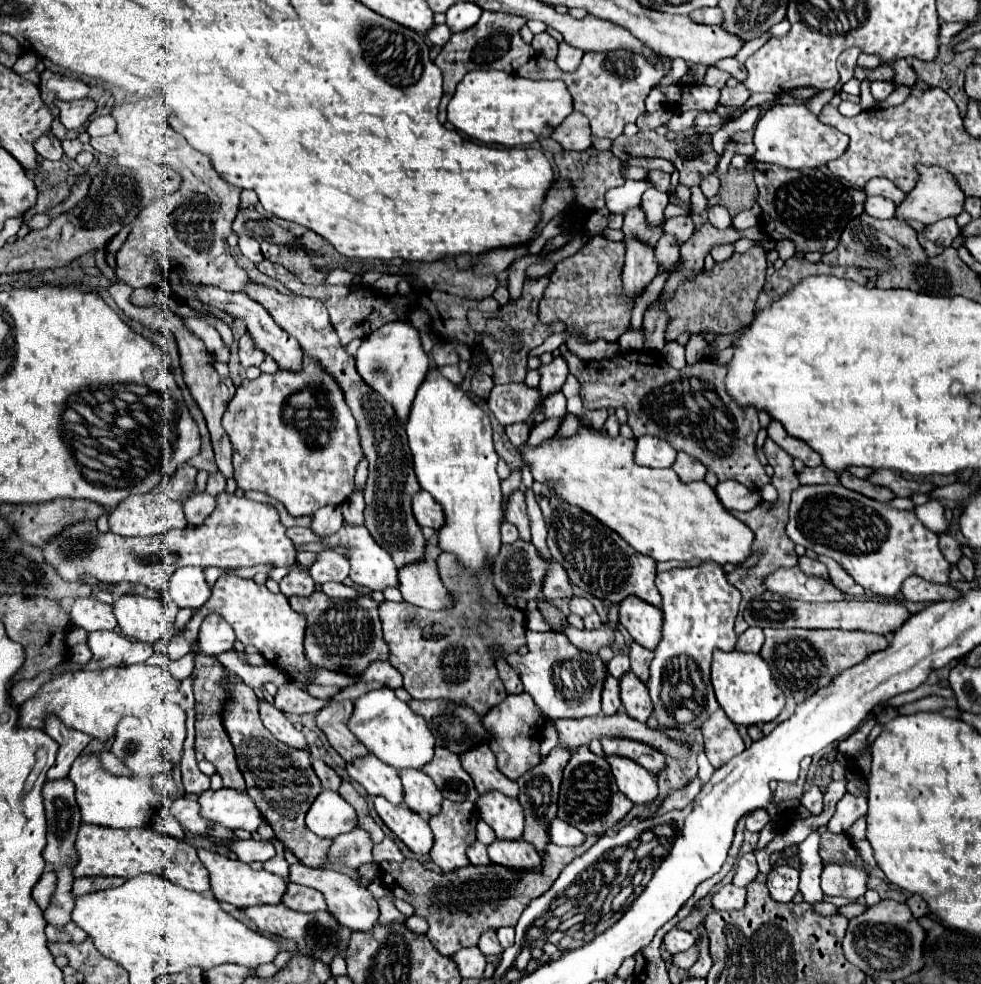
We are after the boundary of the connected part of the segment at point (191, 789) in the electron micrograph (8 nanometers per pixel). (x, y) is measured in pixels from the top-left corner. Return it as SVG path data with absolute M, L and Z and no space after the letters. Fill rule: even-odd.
M190 727L186 729L186 741L184 741L180 769L182 769L182 783L184 783L186 793L200 795L202 791L210 789L210 777L198 769L198 763L194 759L194 729L190 729Z

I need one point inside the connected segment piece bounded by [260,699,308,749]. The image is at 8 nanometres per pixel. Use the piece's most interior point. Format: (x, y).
(274, 720)

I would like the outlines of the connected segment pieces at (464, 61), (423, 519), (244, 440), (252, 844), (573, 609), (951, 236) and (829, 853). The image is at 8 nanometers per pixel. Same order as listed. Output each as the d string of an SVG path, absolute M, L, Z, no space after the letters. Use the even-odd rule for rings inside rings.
M484 11L480 21L460 33L454 33L450 37L450 41L442 47L440 55L436 57L436 65L442 69L444 73L444 97L440 103L440 113L438 119L440 123L446 123L446 107L448 101L452 99L456 85L462 81L462 77L472 71L472 69L500 69L506 73L516 73L532 55L532 47L526 45L520 35L518 29L526 23L524 17L512 15L512 13L494 13L494 11Z
M418 491L412 499L412 511L414 517L418 521L420 527L432 527L432 529L440 529L444 523L444 513L438 507L438 503L430 497L430 493L426 491Z
M304 353L304 357L306 361L302 361L302 373L286 373L284 369L280 369L274 375L260 373L258 379L242 381L222 417L222 425L234 447L234 479L238 487L244 491L262 491L278 499L294 517L316 513L324 505L344 503L354 491L354 471L358 461L362 459L358 425L346 405L346 399L342 397L342 389L338 389L338 381L334 381L334 377L330 377L330 373L326 373L324 369L318 369L318 365L314 365L314 359L308 353ZM308 387L312 389L316 405L318 395L324 395L326 411L330 411L332 417L332 423L326 423L326 427L324 423L302 423L304 417L298 419L298 409L290 405L290 397Z
M236 841L234 843L234 853L238 855L240 861L244 863L252 863L252 861L268 861L270 857L274 857L274 845L270 841Z
M572 597L570 599L570 613L578 615L578 617L586 617L592 611L595 611L595 608L588 599L584 599L584 597Z
M946 217L934 225L928 225L928 229L924 233L918 233L918 239L922 243L922 247L926 249L926 253L930 257L938 255L944 247L950 247L952 241L960 235L960 227L956 223L956 217Z
M826 831L820 843L820 857L826 863L854 863L858 859L858 853L846 833Z

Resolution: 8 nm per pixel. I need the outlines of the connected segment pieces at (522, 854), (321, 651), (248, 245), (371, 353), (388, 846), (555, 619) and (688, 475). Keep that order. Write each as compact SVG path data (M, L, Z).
M496 839L488 845L488 855L492 863L514 867L514 869L530 869L536 871L540 867L540 855L536 853L534 845L524 839L518 841L502 841Z
M314 591L310 597L290 597L288 601L306 619L304 653L312 665L344 675L360 675L372 661L388 659L376 601L364 595L356 599L330 599L322 591Z
M240 235L238 247L240 247L242 255L246 255L250 261L254 261L254 263L258 263L258 261L264 261L264 255L262 255L262 251L260 251L260 243L256 243L252 237Z
M390 321L364 337L356 353L356 369L358 373L362 373L362 379L372 389L376 389L382 397L386 397L388 403L392 403L398 419L404 421L410 413L410 405L414 401L418 387L426 379L430 359L422 349L418 329L410 321Z
M384 837L382 843L374 845L372 857L374 857L376 863L382 863L382 861L396 861L396 863L402 863L402 861L404 861L402 851L398 849L398 845L396 845L390 837Z
M538 599L538 611L542 613L544 621L550 625L552 631L556 631L556 633L564 633L566 627L570 627L568 617L566 617L558 607L554 607L548 599Z
M682 451L676 455L676 461L674 461L672 469L678 473L678 477L684 483L704 479L704 475L706 475L706 467L698 459L694 459L694 457L690 457L690 455L682 453Z

